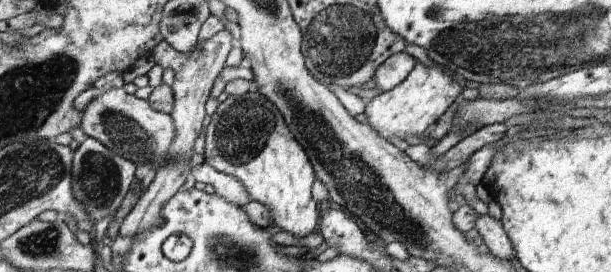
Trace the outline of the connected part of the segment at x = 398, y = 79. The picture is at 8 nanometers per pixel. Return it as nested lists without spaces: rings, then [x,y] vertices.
[[[398,52],[391,55],[374,74],[376,79],[376,88],[380,91],[388,91],[402,83],[408,77],[408,74],[417,64],[417,59],[405,52]]]

